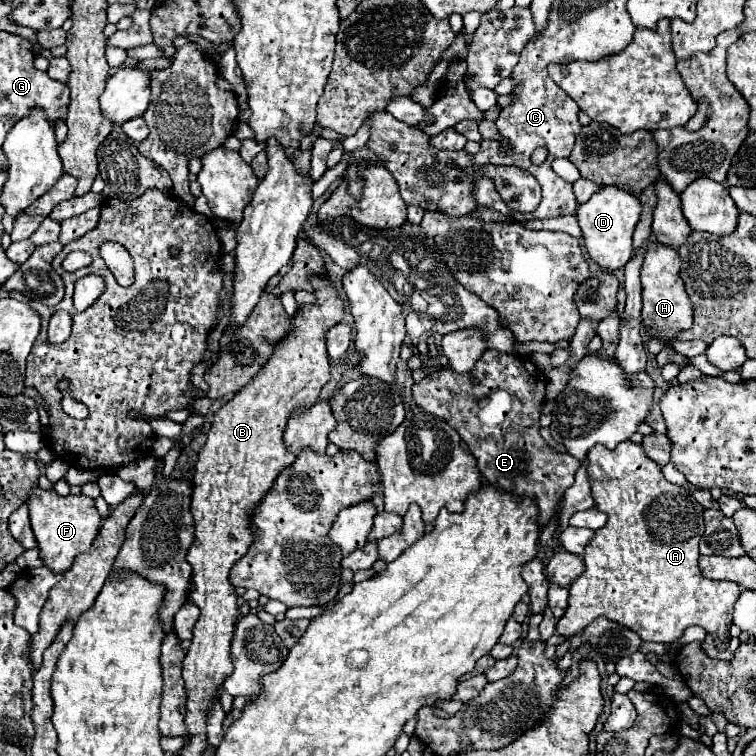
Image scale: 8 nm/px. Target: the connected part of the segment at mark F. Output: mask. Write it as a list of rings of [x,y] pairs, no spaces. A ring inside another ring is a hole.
[[[33,488],[27,498],[31,528],[35,532],[41,560],[47,568],[53,568],[53,572],[65,572],[71,568],[77,554],[83,554],[91,548],[91,542],[97,536],[101,516],[97,512],[95,500],[85,494],[67,494],[59,496],[55,490],[43,490]]]

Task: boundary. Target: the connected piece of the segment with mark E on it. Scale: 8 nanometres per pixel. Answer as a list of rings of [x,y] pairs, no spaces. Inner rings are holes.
[[[487,350],[467,374],[453,372],[451,366],[435,368],[427,378],[413,384],[413,400],[421,410],[443,418],[459,432],[489,484],[513,496],[535,498],[541,526],[549,522],[581,462],[569,454],[557,454],[541,438],[539,416],[545,400],[545,376],[527,356]],[[473,378],[477,384],[471,382]]]

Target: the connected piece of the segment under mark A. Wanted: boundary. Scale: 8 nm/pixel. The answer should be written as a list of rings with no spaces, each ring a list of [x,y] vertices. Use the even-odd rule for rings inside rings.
[[[621,442],[615,450],[601,446],[591,448],[587,456],[587,470],[593,482],[593,498],[597,500],[597,510],[609,516],[605,528],[595,532],[595,538],[585,550],[585,572],[571,584],[571,600],[563,618],[557,622],[557,634],[571,638],[585,630],[595,618],[605,616],[641,636],[645,642],[671,644],[679,640],[685,628],[697,624],[705,628],[709,636],[717,642],[729,642],[729,626],[733,604],[741,590],[733,582],[709,580],[699,572],[699,540],[703,528],[703,508],[689,496],[683,486],[673,486],[665,480],[661,466],[651,460],[641,444]]]

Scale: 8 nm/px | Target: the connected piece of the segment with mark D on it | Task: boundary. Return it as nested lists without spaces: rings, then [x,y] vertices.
[[[603,186],[597,194],[591,196],[589,202],[581,204],[577,210],[577,220],[583,230],[583,240],[587,254],[593,262],[599,264],[601,270],[615,272],[627,264],[633,256],[633,232],[641,216],[641,204],[637,196],[623,192],[615,186]]]

